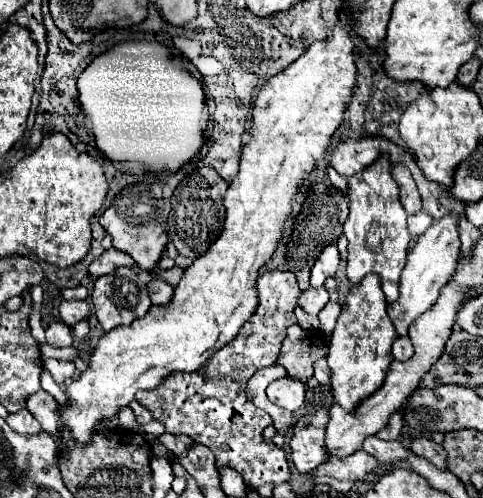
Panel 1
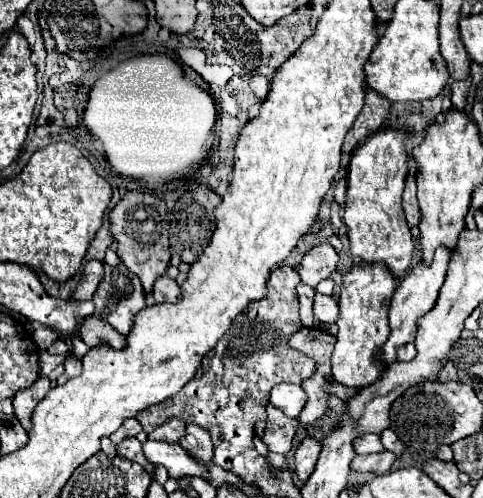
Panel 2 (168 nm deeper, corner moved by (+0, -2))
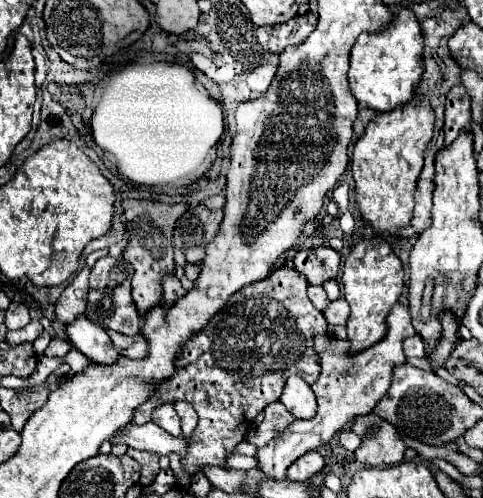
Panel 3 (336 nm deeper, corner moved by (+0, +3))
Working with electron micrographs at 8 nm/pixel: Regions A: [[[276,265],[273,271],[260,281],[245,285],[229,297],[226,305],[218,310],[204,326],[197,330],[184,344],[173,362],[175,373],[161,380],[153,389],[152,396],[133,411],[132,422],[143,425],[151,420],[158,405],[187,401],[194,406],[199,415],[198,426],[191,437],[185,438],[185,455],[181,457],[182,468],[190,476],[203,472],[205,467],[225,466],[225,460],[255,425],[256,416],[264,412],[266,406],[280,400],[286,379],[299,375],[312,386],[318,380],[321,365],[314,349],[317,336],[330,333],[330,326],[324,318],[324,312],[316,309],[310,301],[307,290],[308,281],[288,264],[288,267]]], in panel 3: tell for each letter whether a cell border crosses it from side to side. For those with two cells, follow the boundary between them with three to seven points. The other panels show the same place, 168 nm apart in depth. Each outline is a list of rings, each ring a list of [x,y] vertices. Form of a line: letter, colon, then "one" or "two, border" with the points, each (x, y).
A: one

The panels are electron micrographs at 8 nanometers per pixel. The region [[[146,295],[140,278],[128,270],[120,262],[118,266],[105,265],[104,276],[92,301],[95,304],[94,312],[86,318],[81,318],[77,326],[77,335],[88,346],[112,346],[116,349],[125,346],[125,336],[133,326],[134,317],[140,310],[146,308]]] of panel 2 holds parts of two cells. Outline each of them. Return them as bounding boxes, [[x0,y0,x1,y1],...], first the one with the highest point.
[[92,261,146,337],[77,313,125,349]]

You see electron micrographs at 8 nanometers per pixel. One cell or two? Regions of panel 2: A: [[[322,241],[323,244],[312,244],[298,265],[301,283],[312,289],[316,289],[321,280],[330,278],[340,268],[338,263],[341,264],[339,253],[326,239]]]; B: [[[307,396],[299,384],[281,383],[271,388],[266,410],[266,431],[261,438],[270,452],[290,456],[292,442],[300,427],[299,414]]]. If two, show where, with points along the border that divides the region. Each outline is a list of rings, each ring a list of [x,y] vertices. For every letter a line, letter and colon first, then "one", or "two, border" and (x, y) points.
A: one
B: two, border (269, 403), (271, 402), (289, 417), (298, 419)

